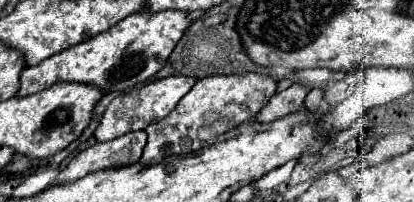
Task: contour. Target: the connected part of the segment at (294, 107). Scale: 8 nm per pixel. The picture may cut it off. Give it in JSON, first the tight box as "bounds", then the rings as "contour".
{"bounds":[256,85,308,123],"contour":[[[292,85],[286,91],[276,93],[266,103],[266,107],[262,107],[262,111],[256,115],[256,121],[272,123],[274,119],[280,119],[280,117],[286,117],[286,115],[298,111],[298,107],[304,103],[306,93],[308,93],[308,89],[302,85]]]}

